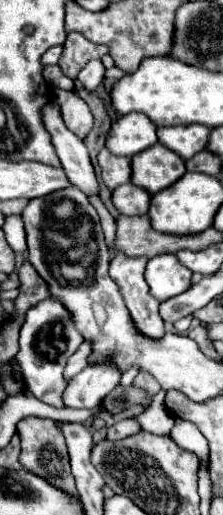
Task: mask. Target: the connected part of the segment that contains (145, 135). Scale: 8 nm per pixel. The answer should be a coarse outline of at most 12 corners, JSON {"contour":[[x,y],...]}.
{"contour":[[142,113],[112,123],[106,149],[132,157],[156,143],[156,127]]}

